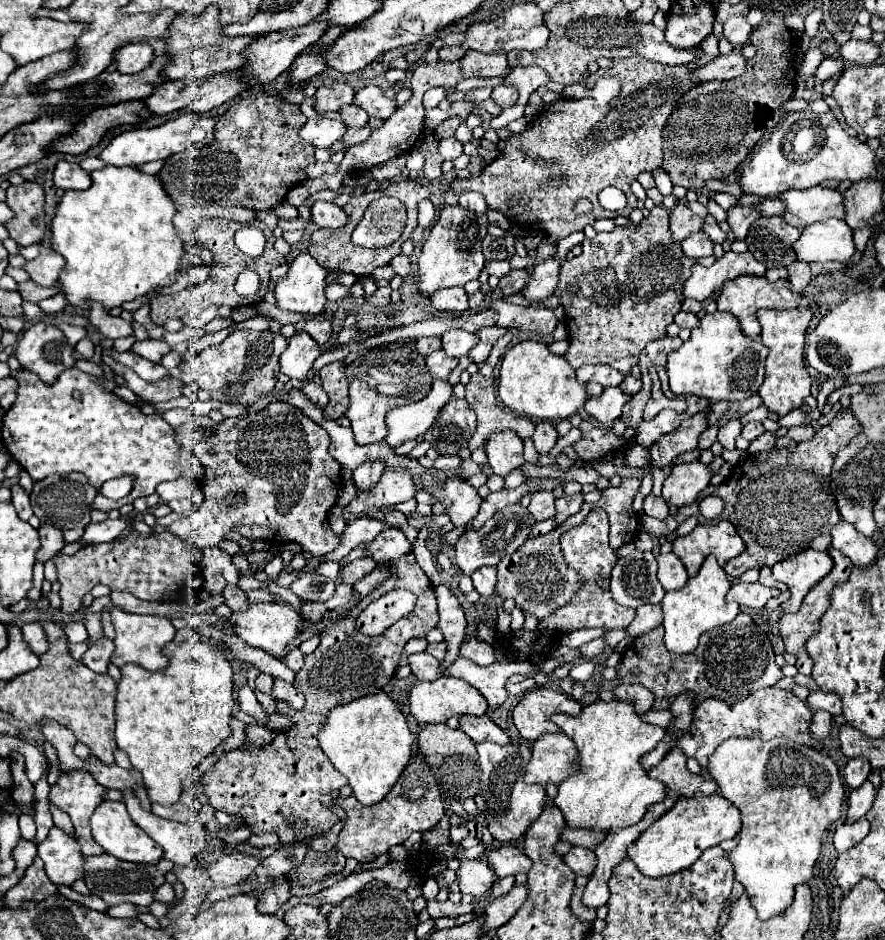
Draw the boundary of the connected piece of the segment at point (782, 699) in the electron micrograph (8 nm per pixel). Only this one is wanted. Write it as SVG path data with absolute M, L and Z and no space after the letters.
M776 687L760 689L736 705L726 705L724 701L706 699L694 709L692 727L682 735L678 747L686 753L686 757L694 757L702 769L706 767L708 757L716 751L716 747L728 737L758 737L764 741L772 737L788 737L796 743L804 743L820 749L822 745L812 741L810 721L812 721L810 707L806 707L792 691L782 691Z

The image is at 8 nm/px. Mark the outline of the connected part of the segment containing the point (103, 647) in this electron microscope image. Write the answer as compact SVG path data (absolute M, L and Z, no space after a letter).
M100 637L100 639L98 639L96 643L92 643L92 645L88 647L88 651L82 655L82 663L84 663L88 669L96 671L96 673L106 673L106 667L108 667L108 663L110 663L110 655L112 655L112 647L114 647L112 639Z

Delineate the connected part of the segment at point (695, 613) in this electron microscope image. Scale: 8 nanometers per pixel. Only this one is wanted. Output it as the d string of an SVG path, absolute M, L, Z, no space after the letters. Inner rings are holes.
M708 557L702 563L702 569L694 579L688 579L686 587L678 591L670 591L662 599L662 611L664 611L664 645L670 653L686 655L692 653L698 647L698 637L714 627L720 627L728 621L732 621L740 612L739 604L727 602L726 593L730 589L730 579L726 577L724 569L718 565L714 557Z

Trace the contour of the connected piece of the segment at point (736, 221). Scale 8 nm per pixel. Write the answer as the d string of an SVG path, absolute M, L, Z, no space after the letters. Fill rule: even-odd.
M736 205L736 207L728 209L728 225L730 225L730 229L732 229L732 233L736 235L738 241L742 241L746 237L748 227L758 217L760 215L758 215L758 211L754 207L740 207L740 205Z

